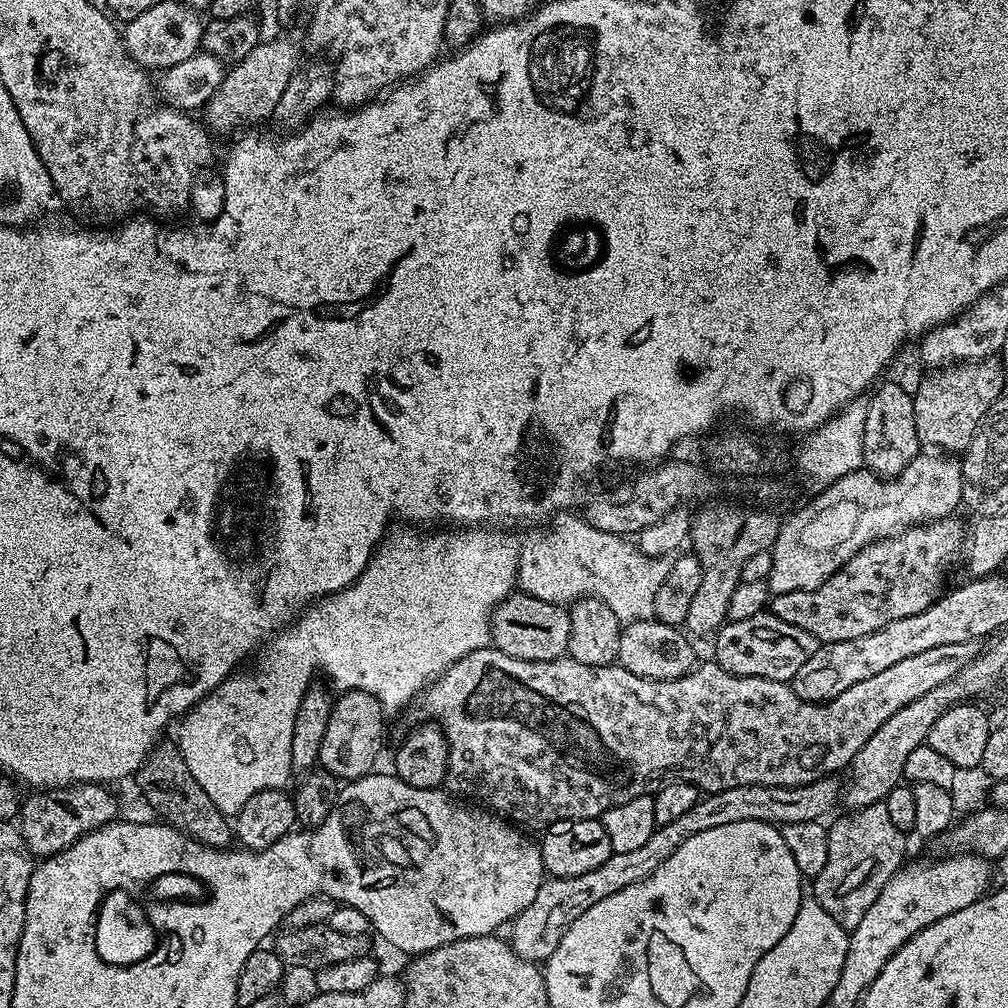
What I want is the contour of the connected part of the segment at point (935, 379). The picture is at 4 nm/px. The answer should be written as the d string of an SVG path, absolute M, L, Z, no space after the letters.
M999 359L969 360L951 366L938 368L927 373L929 376L914 388L912 401L914 402L914 426L921 445L932 450L939 450L944 454L963 454L968 451L970 442L976 436L984 415L994 406L994 402L1005 395L1004 376L1006 370Z

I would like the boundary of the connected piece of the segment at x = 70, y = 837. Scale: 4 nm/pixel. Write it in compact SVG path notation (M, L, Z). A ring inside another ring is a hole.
M69 784L66 788L36 790L32 797L19 805L18 827L20 837L33 857L47 858L64 852L78 838L98 830L117 819L116 800L102 784Z

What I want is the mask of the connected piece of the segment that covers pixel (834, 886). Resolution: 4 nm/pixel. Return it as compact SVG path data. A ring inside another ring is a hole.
M882 802L857 808L844 815L848 816L840 816L833 824L827 825L830 854L826 854L822 874L814 877L814 898L822 910L826 910L826 914L838 922L838 926L851 930L862 922L874 898L882 894L882 886L886 886L886 882L890 882L892 875L899 872L905 863L904 851L908 848L909 837L894 826Z

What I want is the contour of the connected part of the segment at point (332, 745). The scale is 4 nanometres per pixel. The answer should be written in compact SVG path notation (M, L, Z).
M369 692L337 695L322 740L319 767L341 782L351 782L368 775L377 767L376 759L384 748L384 719L384 707Z

